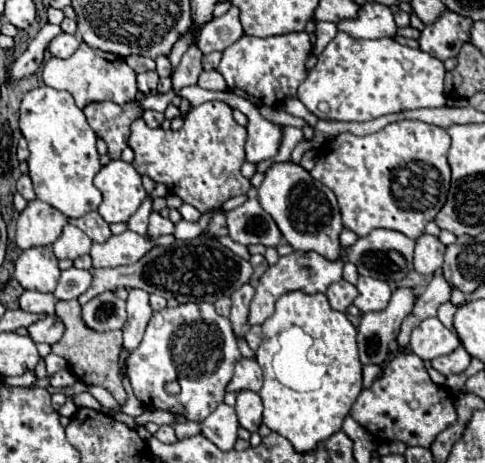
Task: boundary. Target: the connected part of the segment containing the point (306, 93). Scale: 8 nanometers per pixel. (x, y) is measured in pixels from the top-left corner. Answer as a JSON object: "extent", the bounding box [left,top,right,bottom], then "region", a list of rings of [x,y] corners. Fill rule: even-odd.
{"extent":[297,31,445,121],"region":[[[339,31],[333,41],[325,47],[325,51],[317,57],[317,65],[309,71],[307,79],[299,85],[297,97],[299,101],[317,117],[325,121],[373,121],[377,117],[399,113],[407,109],[425,109],[425,107],[443,107],[445,91],[443,91],[445,69],[439,59],[427,55],[419,49],[411,49],[407,45],[399,45],[395,39],[353,39],[351,35]],[[325,101],[329,103],[329,113],[319,113],[317,105]]]}

